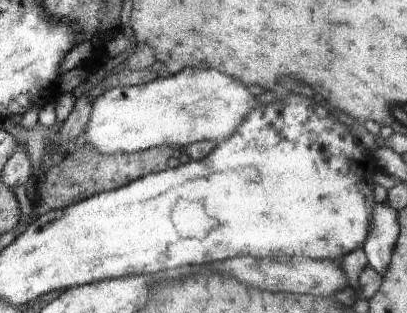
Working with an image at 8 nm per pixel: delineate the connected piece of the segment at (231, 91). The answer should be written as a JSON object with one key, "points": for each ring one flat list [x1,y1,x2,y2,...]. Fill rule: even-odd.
{"points":[[186,69,168,77,156,78,150,83,139,86,121,85,105,91,93,100,91,114,86,125,85,135,80,143,92,145,98,153,136,153,154,146,172,146,183,148,199,141,214,141,215,144,228,141,238,128,258,107,254,95,242,83,234,83,228,75,222,75,214,69]]}

